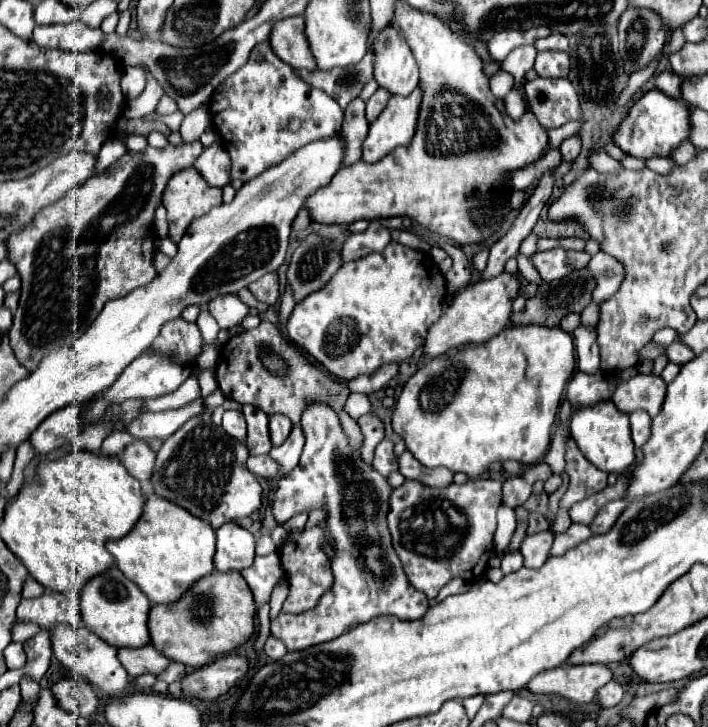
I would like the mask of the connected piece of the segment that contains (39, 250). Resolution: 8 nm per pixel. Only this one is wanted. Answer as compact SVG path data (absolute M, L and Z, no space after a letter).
M200 141L182 143L180 147L168 145L164 149L146 147L140 153L128 151L116 163L112 163L104 173L94 175L84 185L74 187L64 199L42 209L32 225L24 227L20 233L8 239L8 261L12 261L22 277L22 295L18 313L10 327L10 343L18 361L34 371L42 357L58 345L66 345L90 327L98 311L106 301L128 295L140 285L150 283L158 273L154 269L156 241L154 241L154 211L162 201L162 191L168 179L186 167L192 167L194 159L200 155L204 145Z

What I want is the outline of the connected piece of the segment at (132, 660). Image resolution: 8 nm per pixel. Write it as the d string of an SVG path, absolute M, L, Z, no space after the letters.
M152 643L144 647L120 647L118 661L126 669L130 677L138 677L142 673L162 673L170 659L166 659Z

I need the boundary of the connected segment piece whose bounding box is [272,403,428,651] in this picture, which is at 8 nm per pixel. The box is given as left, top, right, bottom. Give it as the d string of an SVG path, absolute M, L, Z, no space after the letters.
M322 403L306 407L302 429L306 435L302 457L298 465L278 481L272 513L276 521L288 521L298 513L314 509L328 513L326 527L334 545L334 557L330 559L334 585L320 597L314 609L298 615L280 613L272 621L272 637L280 639L288 651L302 651L336 639L358 623L378 615L394 615L398 619L422 617L428 609L428 597L410 587L388 531L386 517L392 493L388 479L362 459L360 449L350 447L340 417L330 411L330 407Z

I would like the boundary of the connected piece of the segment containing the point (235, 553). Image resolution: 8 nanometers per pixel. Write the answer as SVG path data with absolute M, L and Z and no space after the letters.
M234 521L216 529L214 567L218 571L242 571L254 561L254 535Z

